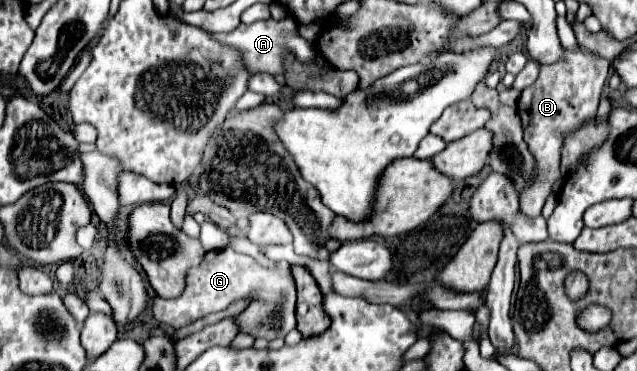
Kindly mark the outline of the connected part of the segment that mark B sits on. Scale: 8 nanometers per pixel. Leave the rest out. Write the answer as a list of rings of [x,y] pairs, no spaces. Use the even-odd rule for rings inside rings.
[[[566,50],[564,60],[560,64],[542,66],[538,80],[522,90],[522,96],[518,100],[518,114],[522,118],[524,142],[528,144],[528,150],[532,152],[536,164],[532,180],[520,192],[522,216],[526,218],[542,216],[546,198],[554,194],[554,184],[562,178],[560,148],[564,144],[564,136],[572,134],[572,130],[576,132],[580,126],[584,126],[596,116],[598,100],[606,84],[608,72],[610,72],[610,64],[606,60],[586,54],[584,50],[576,50],[576,52]]]

